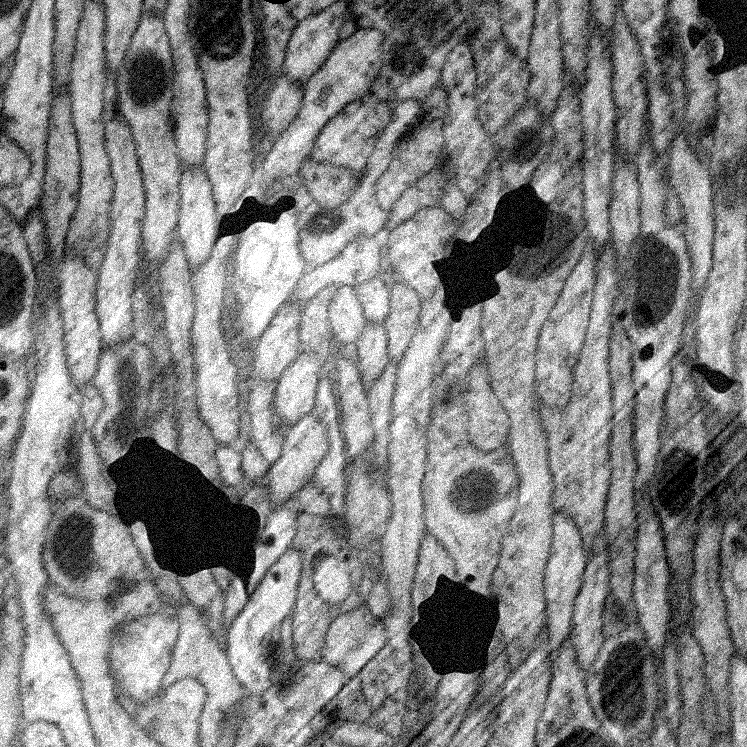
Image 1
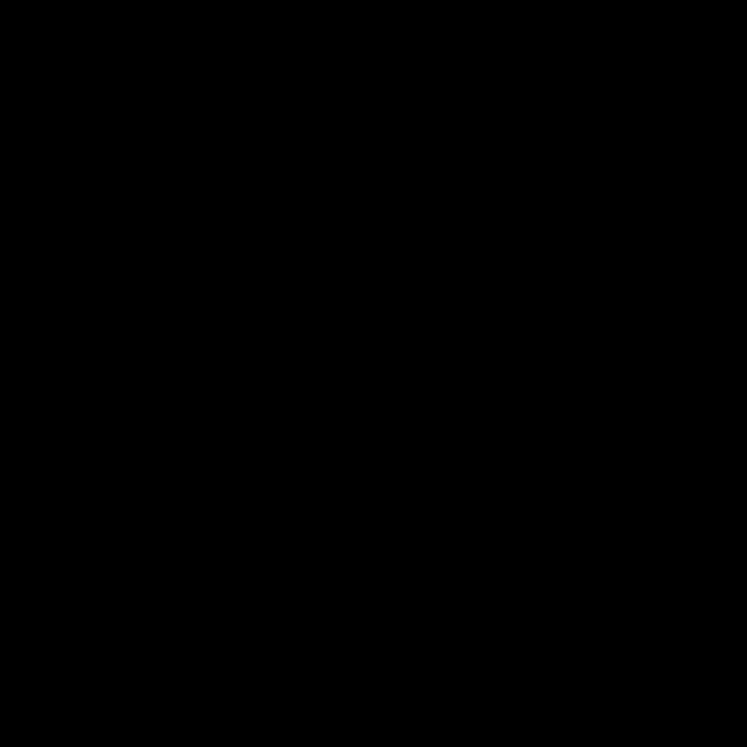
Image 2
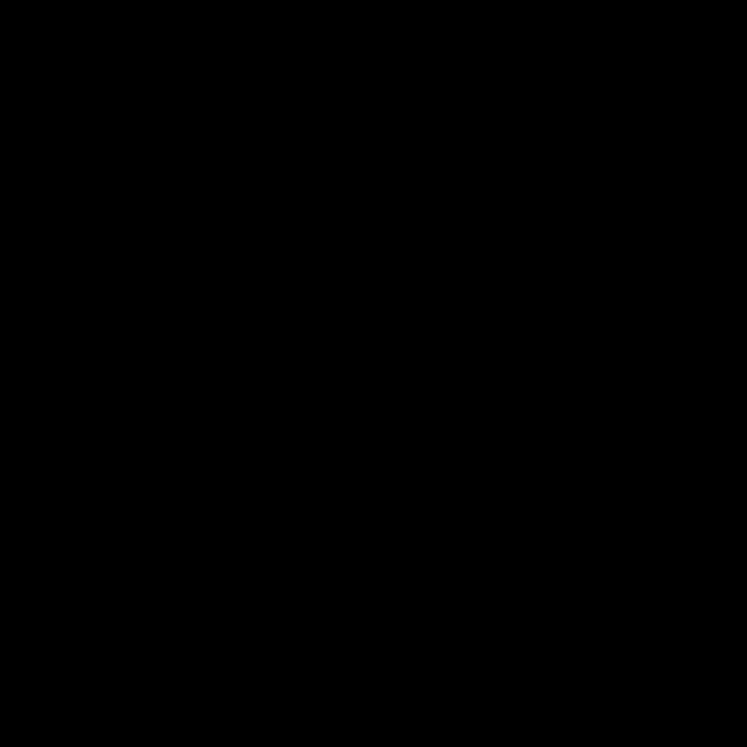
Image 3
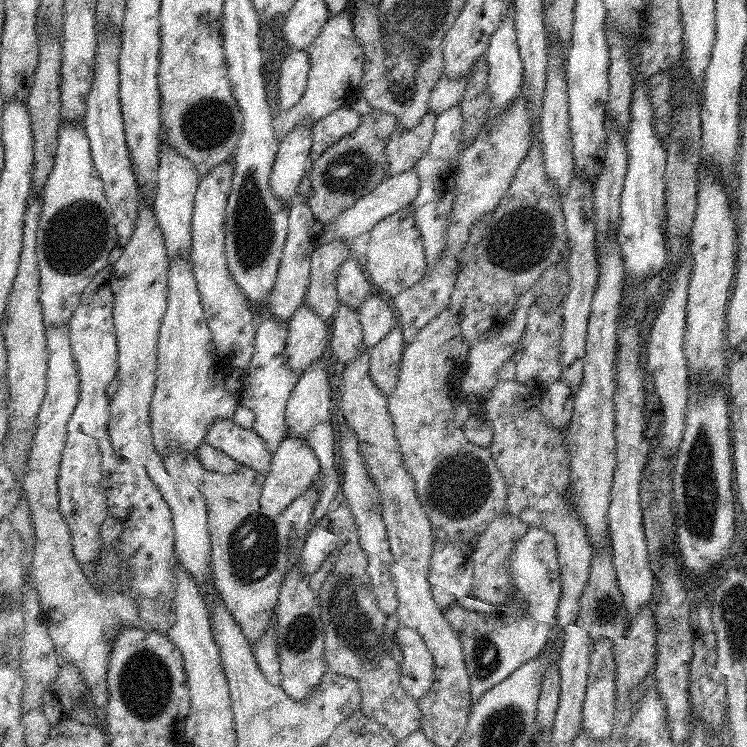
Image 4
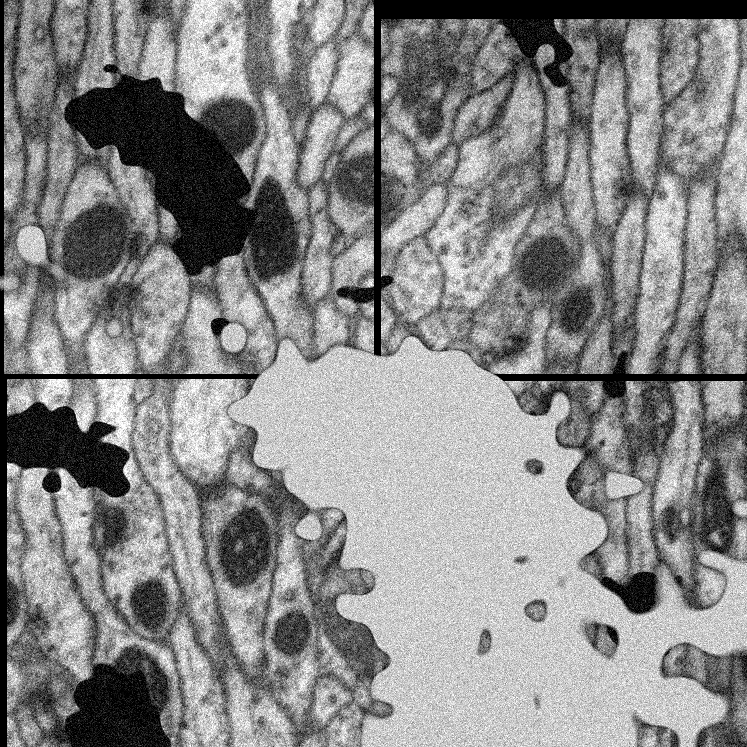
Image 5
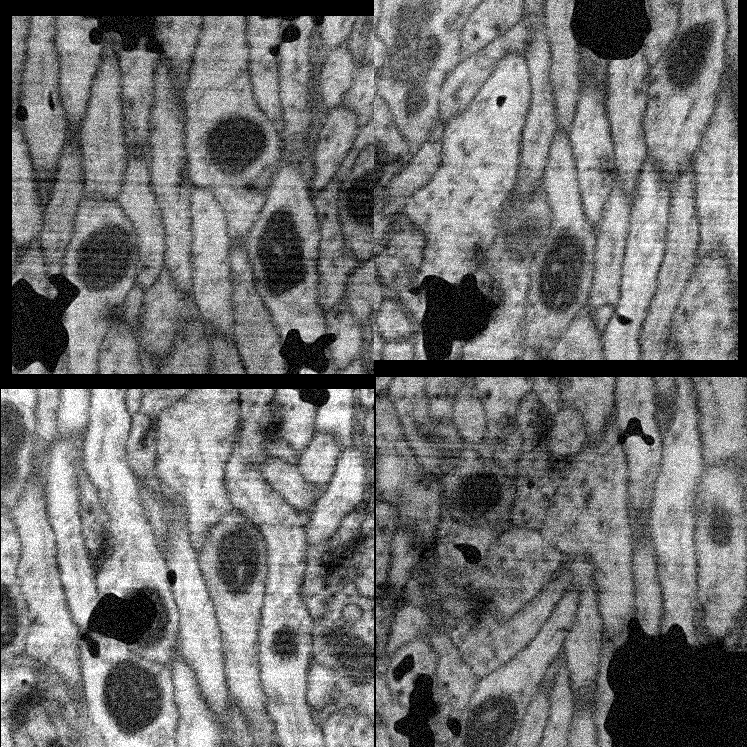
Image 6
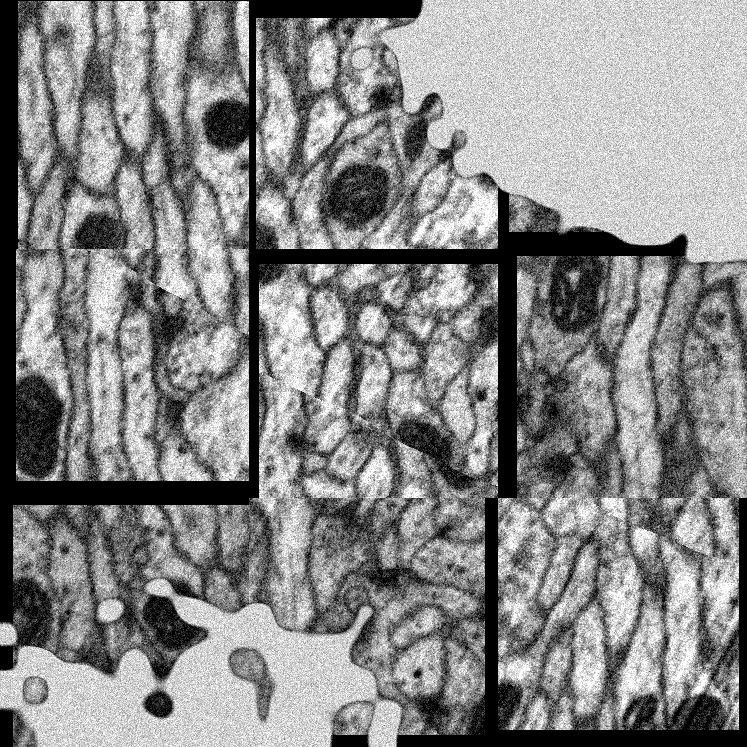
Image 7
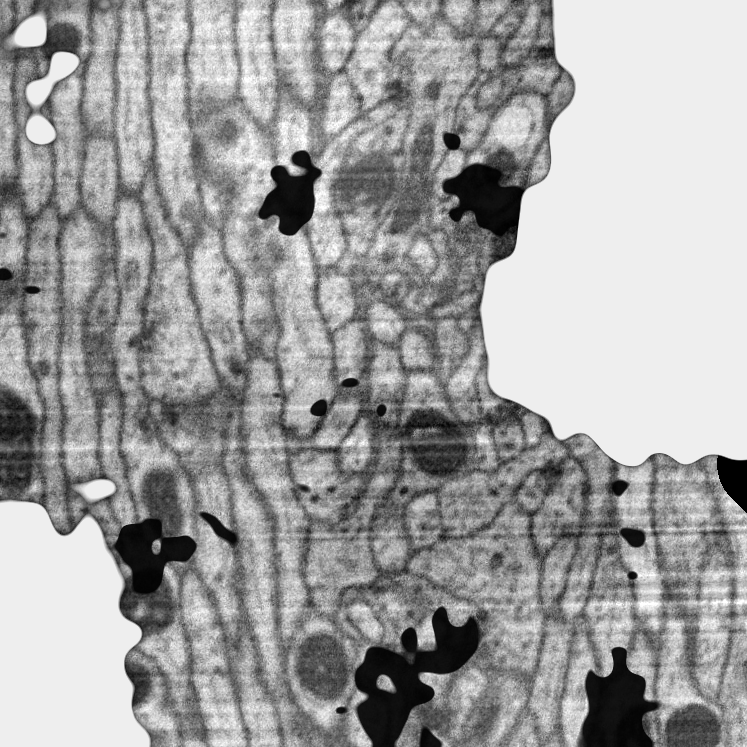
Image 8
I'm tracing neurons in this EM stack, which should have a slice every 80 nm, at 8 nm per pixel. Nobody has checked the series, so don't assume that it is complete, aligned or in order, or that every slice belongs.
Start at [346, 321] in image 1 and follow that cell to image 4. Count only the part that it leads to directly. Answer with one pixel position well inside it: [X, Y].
[349, 340]

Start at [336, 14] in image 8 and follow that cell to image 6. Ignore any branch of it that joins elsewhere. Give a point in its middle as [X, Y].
[337, 78]

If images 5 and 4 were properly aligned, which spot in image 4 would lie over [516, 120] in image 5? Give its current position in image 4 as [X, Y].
[493, 96]

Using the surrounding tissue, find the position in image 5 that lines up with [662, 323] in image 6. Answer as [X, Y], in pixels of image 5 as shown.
[679, 356]

